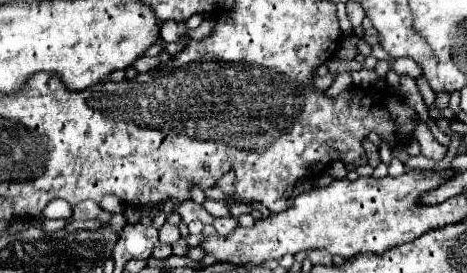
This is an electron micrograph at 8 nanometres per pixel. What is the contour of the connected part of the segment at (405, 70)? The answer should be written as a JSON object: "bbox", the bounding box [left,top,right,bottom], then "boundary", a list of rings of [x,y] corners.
{"bbox":[389,57,421,79],"boundary":[[[409,57],[405,59],[391,59],[389,61],[389,71],[395,71],[399,77],[401,75],[409,75],[413,79],[417,79],[421,73],[419,73],[419,65],[415,65],[415,61],[411,61]]]}

